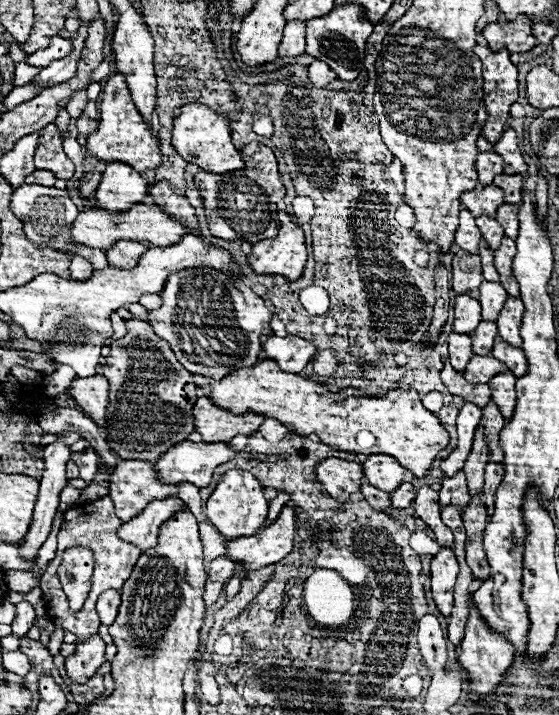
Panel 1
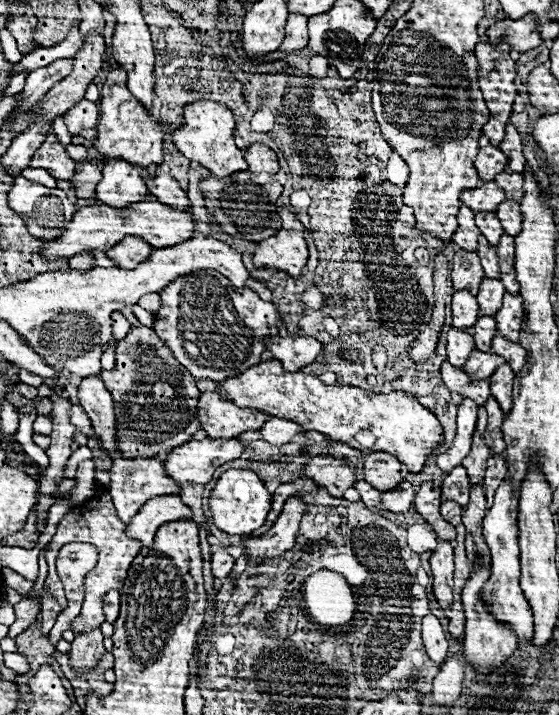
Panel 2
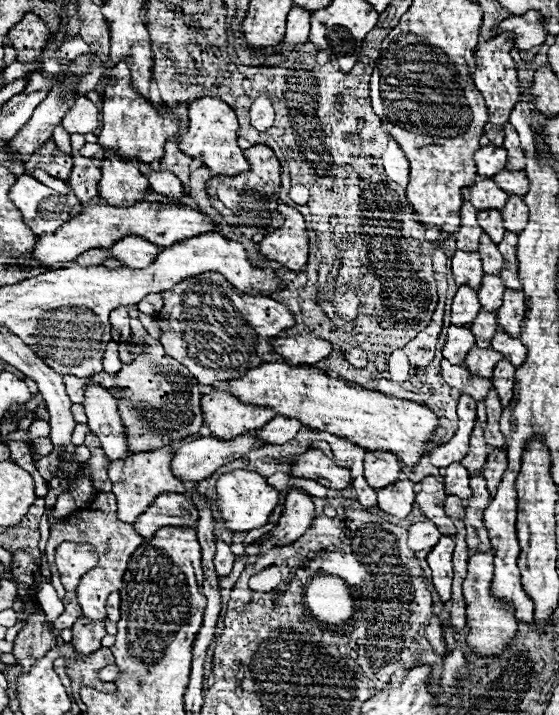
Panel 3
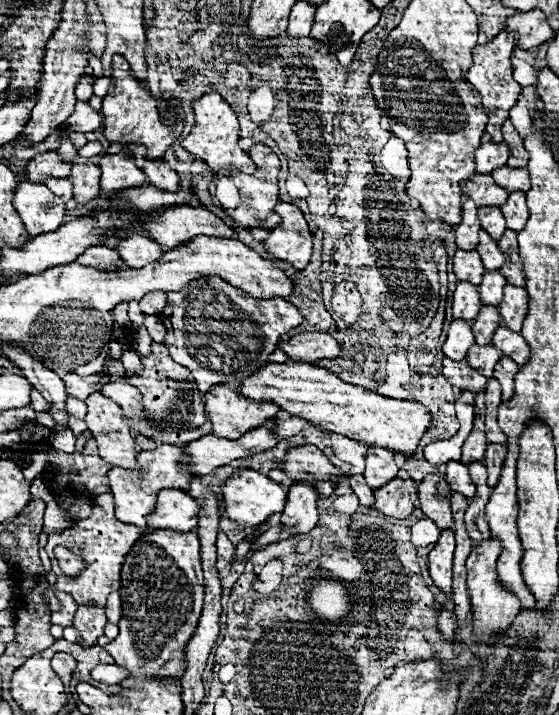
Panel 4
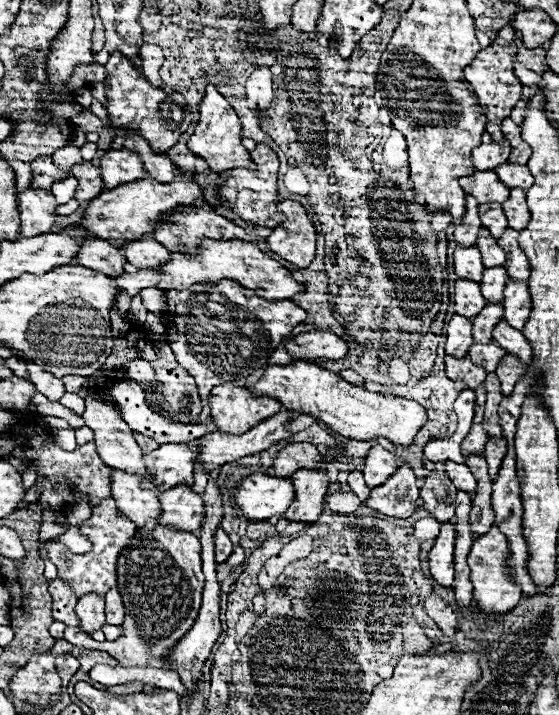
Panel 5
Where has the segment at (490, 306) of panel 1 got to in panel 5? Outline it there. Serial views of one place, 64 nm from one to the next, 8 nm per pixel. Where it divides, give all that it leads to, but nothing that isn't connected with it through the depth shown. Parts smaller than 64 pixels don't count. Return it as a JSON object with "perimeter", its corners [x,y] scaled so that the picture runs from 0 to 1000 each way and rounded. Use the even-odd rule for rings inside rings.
{"perimeter":[[[884,372],[884,375],[869,375],[866,378],[866,389],[859,394],[859,403],[862,403],[862,414],[869,417],[869,422],[894,422],[898,420],[898,406],[909,394],[909,383],[905,383],[905,375],[902,372]]]}

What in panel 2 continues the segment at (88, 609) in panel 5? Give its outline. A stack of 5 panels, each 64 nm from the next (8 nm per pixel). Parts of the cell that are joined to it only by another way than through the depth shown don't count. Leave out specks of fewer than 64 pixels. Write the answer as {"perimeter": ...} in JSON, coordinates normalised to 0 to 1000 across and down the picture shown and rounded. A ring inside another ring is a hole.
{"perimeter":[[[179,881],[136,887],[125,909],[125,931],[132,940],[150,943],[186,915],[186,890]]]}

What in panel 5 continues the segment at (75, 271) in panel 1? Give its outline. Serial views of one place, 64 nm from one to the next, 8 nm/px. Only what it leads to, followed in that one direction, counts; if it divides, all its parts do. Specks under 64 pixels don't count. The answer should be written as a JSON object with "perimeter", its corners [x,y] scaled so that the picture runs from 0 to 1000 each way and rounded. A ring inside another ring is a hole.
{"perimeter":[[[168,333],[168,336],[150,336],[147,344],[150,347],[143,347],[136,358],[140,369],[150,369],[154,375],[165,375],[165,378],[179,378],[182,383],[193,383],[193,386],[211,386],[222,380],[218,372],[225,369],[225,361],[200,341]]]}

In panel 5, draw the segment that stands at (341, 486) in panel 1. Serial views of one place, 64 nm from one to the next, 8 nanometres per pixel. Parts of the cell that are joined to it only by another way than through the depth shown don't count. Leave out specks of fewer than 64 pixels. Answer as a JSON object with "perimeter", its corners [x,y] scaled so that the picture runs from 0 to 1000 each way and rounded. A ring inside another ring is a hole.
{"perimeter":[[[515,621],[490,643],[490,657],[497,666],[519,669],[537,655],[580,655],[580,641],[562,621]]]}

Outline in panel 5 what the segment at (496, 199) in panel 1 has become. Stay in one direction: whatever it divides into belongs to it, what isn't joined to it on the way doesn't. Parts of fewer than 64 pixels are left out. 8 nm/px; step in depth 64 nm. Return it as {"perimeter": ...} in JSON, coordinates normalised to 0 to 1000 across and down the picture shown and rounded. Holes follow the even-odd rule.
{"perimeter":[[[880,238],[848,241],[844,246],[834,246],[830,252],[823,252],[823,260],[830,263],[834,271],[852,274],[852,280],[859,280],[859,285],[869,285],[873,280],[887,280],[891,285],[898,285],[912,274],[909,260],[894,257],[894,252],[887,249],[887,243]]]}

